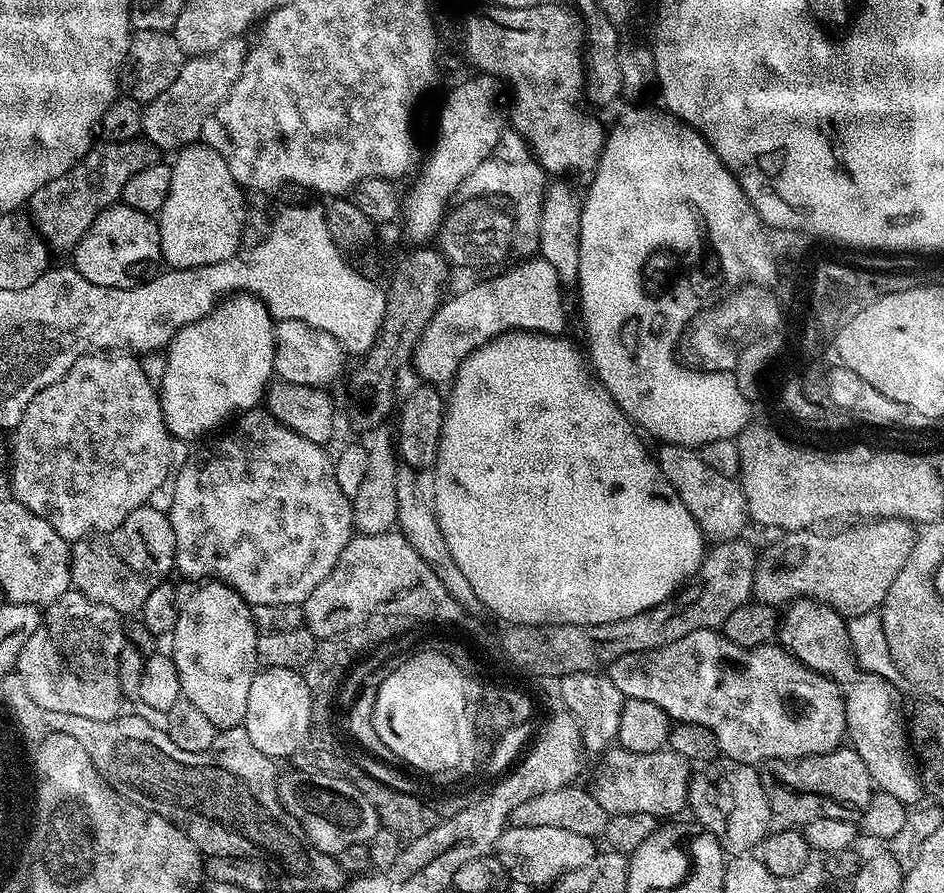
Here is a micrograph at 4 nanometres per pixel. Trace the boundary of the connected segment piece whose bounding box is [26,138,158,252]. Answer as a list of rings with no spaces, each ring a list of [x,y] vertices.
[[[144,138],[126,141],[104,140],[93,143],[91,150],[73,168],[66,170],[62,178],[54,178],[54,182],[50,182],[29,198],[26,205],[27,211],[49,249],[56,251],[57,248],[60,252],[66,251],[67,248],[68,251],[75,249],[76,243],[82,238],[82,234],[86,234],[86,230],[90,230],[94,218],[98,218],[100,211],[103,208],[112,207],[120,200],[122,186],[126,186],[126,182],[130,182],[130,178],[134,178],[138,170],[146,170],[146,166],[154,166],[156,163],[158,163],[158,149]]]

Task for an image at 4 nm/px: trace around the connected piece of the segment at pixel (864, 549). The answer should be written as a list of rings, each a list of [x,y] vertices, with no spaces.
[[[878,520],[856,527],[860,528],[848,528],[833,536],[819,536],[816,530],[784,532],[777,544],[759,553],[752,575],[753,597],[761,604],[773,606],[784,606],[794,600],[816,600],[845,618],[877,611],[884,603],[894,578],[898,578],[898,570],[902,570],[906,558],[910,558],[918,532],[907,520]]]

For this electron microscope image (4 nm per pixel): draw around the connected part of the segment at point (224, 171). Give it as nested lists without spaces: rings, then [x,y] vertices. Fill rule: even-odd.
[[[207,143],[190,144],[186,148],[179,149],[175,156],[176,160],[171,161],[170,194],[166,194],[166,202],[158,213],[160,255],[163,263],[169,269],[179,270],[226,262],[231,256],[237,255],[242,248],[240,231],[244,225],[246,211],[245,193],[234,178],[234,174],[230,174],[230,166],[226,166],[222,154],[208,147]]]

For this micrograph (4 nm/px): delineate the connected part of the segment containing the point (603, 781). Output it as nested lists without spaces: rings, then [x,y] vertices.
[[[619,746],[603,753],[600,765],[592,776],[592,796],[609,814],[650,814],[657,818],[676,818],[688,802],[690,765],[671,750],[654,754],[634,754]]]

